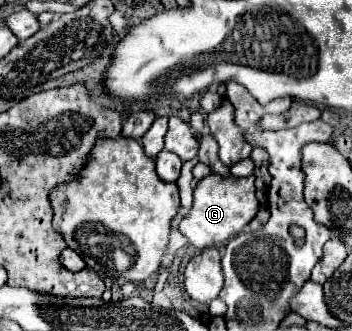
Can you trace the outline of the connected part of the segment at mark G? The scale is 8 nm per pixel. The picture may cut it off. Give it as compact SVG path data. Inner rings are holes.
M207 175L195 185L193 191L193 207L185 219L179 223L179 231L191 241L195 249L217 247L227 243L229 239L237 237L243 227L257 215L259 203L255 197L255 177L217 177Z

